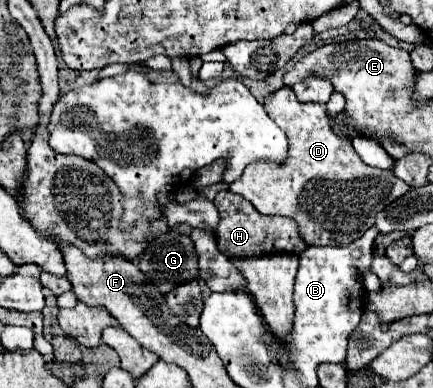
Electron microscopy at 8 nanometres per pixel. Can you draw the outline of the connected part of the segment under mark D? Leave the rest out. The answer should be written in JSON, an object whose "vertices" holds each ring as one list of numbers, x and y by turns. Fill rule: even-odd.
{"vertices":[[281,87,263,99,263,107,267,115,285,131,289,139,287,159,283,163,269,163,261,159,255,163,249,163,243,175,229,189,249,199,253,207,263,215,283,215,293,219,299,227,299,237,305,241,305,245,317,245,317,247,347,245,359,239,363,231,375,225,375,215,381,211,381,207,393,203,395,199,407,193,409,189,407,183,397,179,391,171,365,165,361,157,355,153,351,139,345,135,337,135,333,131,333,121,329,119,325,105,299,103,291,87]]}

